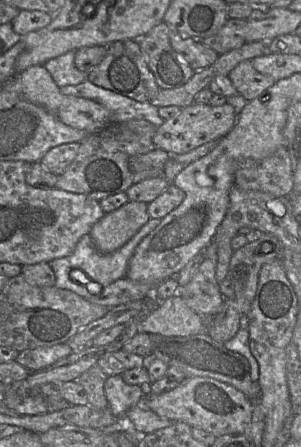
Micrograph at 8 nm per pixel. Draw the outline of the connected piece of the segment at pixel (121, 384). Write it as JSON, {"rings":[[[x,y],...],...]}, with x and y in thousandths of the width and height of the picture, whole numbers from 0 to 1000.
{"rings":[[[399,839],[355,843],[346,857],[346,879],[359,899],[359,917],[385,933],[415,931],[419,922],[458,908],[488,879],[488,870],[425,861]]]}

